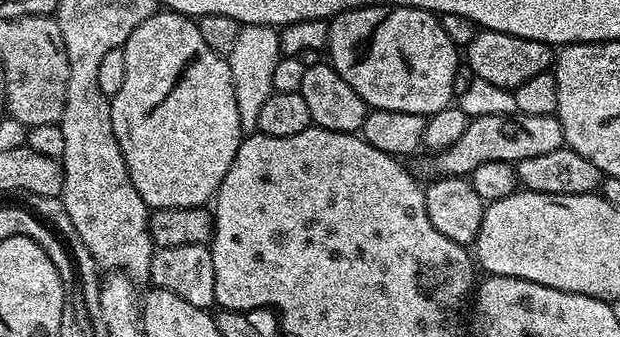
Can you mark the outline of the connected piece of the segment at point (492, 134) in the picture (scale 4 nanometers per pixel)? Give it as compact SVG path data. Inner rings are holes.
M514 113L499 117L479 117L469 120L467 129L463 129L463 137L459 137L455 145L432 156L433 167L441 177L468 177L486 161L503 161L515 165L526 157L540 157L543 153L551 153L564 146L563 129L556 115L531 117Z

